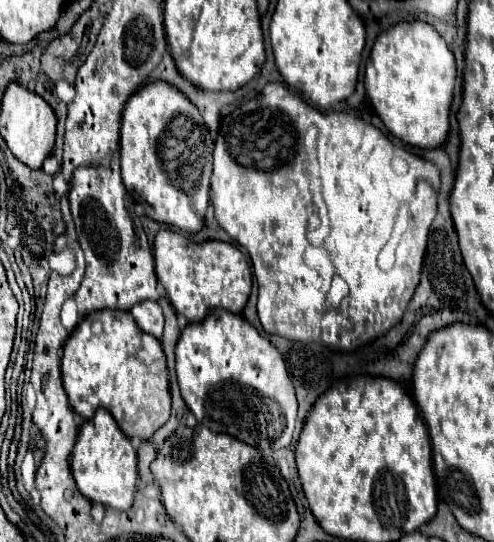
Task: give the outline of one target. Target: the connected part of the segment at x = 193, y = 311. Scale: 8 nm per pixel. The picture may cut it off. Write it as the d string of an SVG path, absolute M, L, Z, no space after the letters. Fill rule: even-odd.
M160 230L154 240L154 260L158 282L164 286L174 310L186 316L188 322L200 322L212 308L224 308L232 314L240 314L250 296L250 266L246 256L234 244L216 240L198 244L176 232Z

